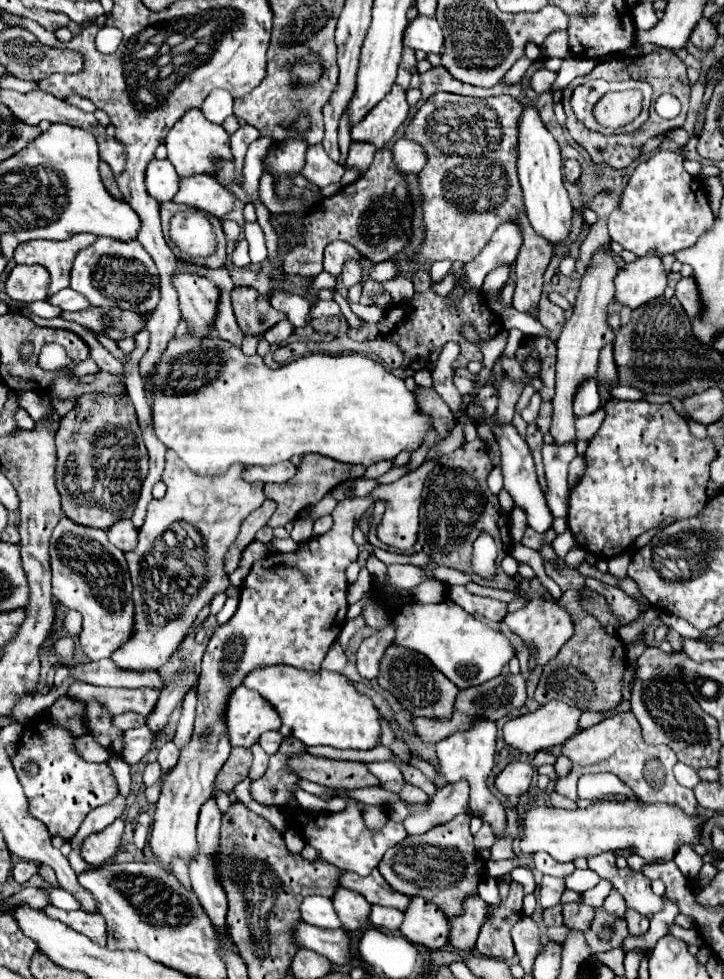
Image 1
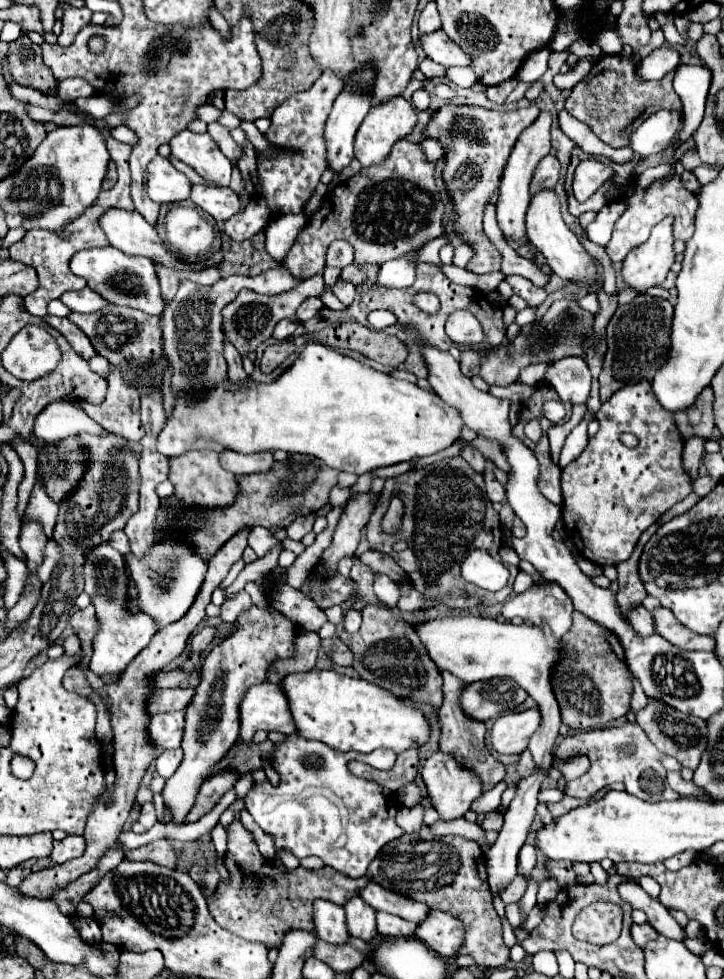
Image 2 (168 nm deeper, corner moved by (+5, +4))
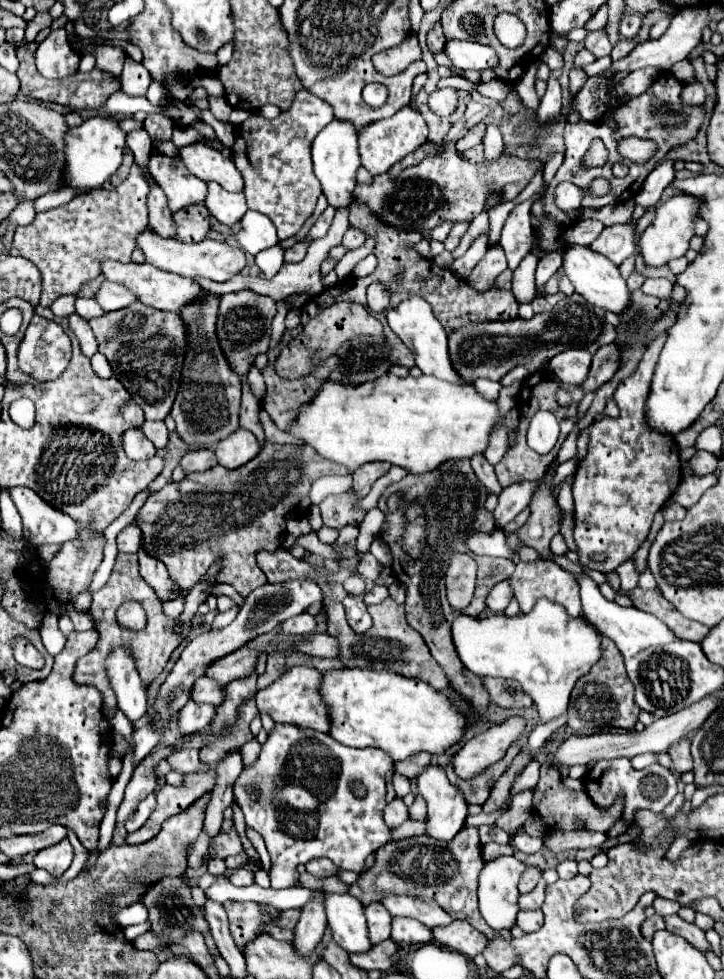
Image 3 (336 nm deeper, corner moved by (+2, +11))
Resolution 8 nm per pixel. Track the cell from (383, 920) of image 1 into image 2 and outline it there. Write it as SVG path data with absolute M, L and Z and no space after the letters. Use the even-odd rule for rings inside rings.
M377 911L377 931L385 937L411 937L415 933L417 923L399 919L397 915Z

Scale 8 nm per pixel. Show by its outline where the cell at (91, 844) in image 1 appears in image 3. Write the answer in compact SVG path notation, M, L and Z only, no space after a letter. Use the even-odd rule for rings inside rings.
M62 840L62 844L56 844L54 848L46 848L38 852L32 860L36 868L42 868L50 872L52 876L62 876L70 864L72 864L72 846L68 840Z

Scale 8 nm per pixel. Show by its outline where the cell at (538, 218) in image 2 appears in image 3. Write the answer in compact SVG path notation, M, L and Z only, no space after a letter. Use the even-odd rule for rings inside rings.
M568 246L562 256L564 256L566 276L574 284L576 292L584 296L592 306L598 306L614 314L622 314L630 306L632 296L626 288L626 280L620 276L618 266L610 264L610 260L606 260L604 256L598 256L596 252L590 252L588 246Z

